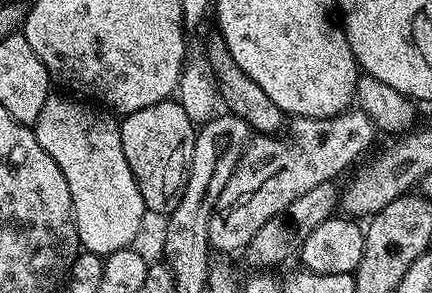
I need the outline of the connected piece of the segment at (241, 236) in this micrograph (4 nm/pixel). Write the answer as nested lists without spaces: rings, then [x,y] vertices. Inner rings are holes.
[[[349,109],[329,119],[300,119],[300,151],[283,143],[280,137],[257,134],[242,153],[234,173],[224,181],[222,197],[218,197],[216,210],[210,217],[208,242],[220,251],[240,251],[247,248],[263,232],[268,221],[276,216],[283,216],[289,210],[295,198],[302,197],[320,182],[330,182],[342,174],[378,135],[370,117],[359,109]]]

